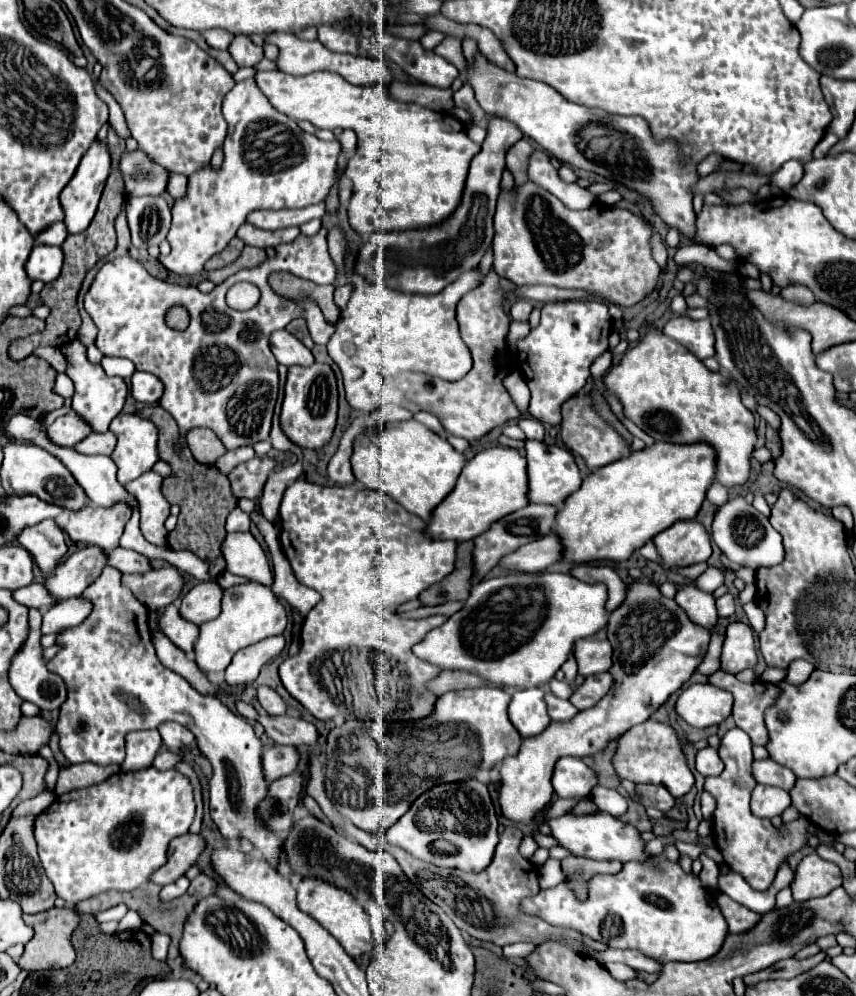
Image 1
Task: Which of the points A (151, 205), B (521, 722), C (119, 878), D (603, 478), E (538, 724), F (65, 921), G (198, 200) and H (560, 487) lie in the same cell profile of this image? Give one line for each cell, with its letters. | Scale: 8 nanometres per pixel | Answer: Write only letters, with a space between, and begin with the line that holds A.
A
B E
C
D
F
G
H

